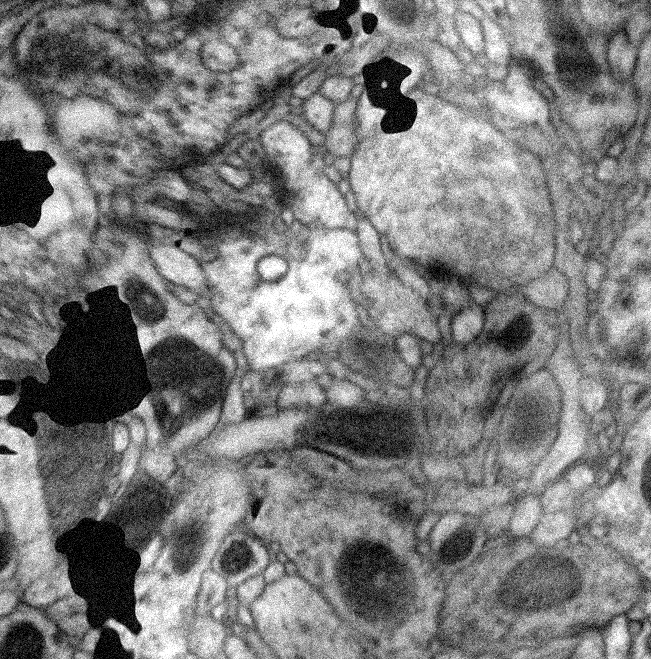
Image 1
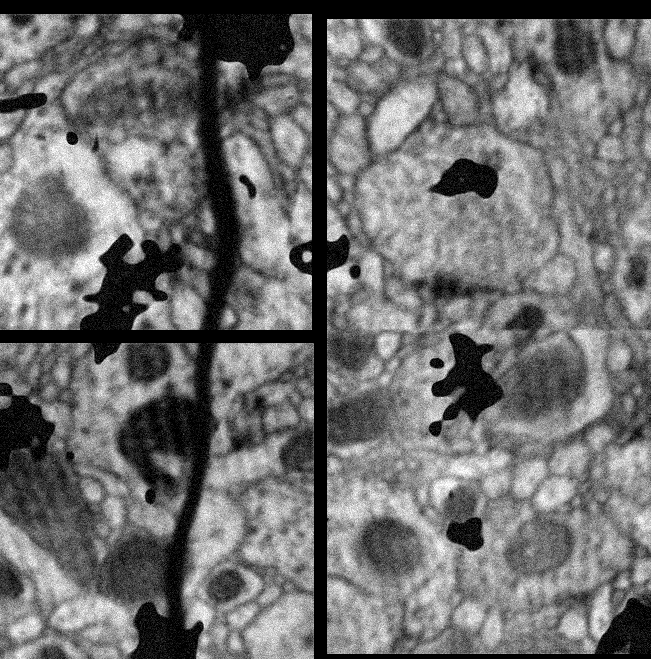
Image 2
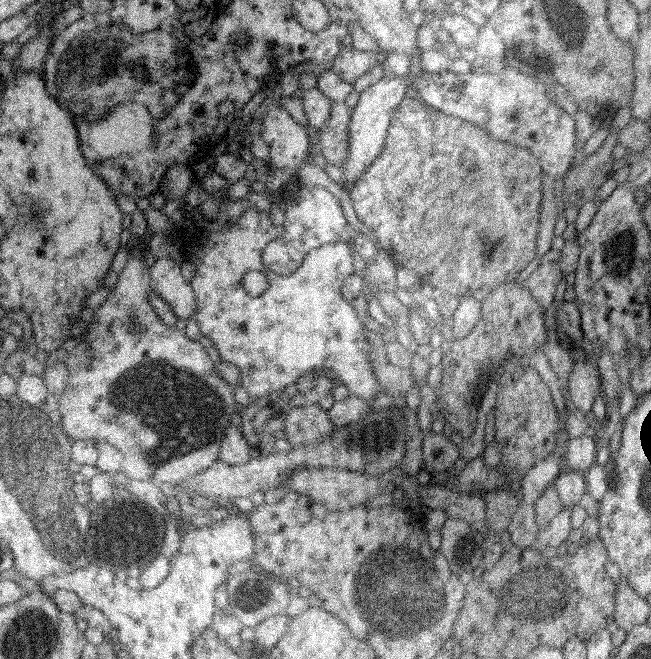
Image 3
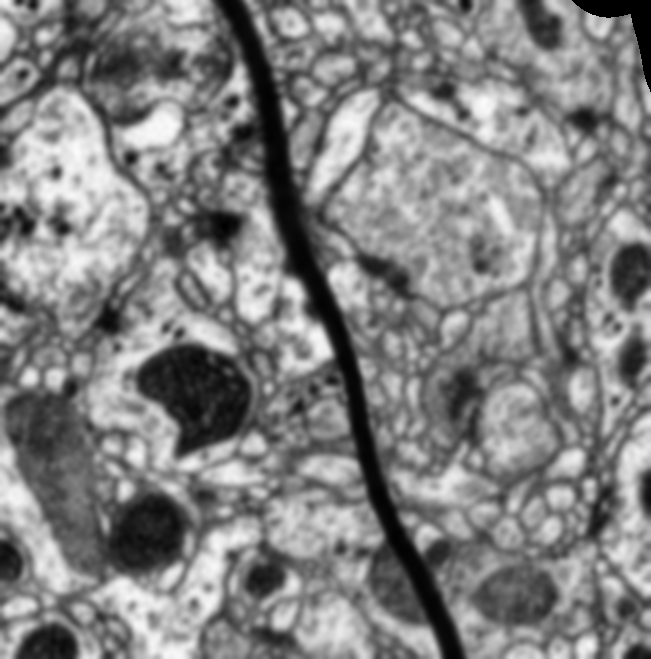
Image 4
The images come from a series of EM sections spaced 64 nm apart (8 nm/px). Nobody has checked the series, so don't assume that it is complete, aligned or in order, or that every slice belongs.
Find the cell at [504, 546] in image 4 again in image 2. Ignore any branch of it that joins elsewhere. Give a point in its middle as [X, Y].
[528, 475]

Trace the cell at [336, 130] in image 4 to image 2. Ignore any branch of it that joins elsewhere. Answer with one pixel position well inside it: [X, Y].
[406, 107]

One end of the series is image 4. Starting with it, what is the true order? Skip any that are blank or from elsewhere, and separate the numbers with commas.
4, 3, 1, 2

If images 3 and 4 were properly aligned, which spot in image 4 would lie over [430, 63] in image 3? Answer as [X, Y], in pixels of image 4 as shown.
[416, 66]

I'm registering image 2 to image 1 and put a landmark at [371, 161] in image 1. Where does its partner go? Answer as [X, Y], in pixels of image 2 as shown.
[383, 188]

